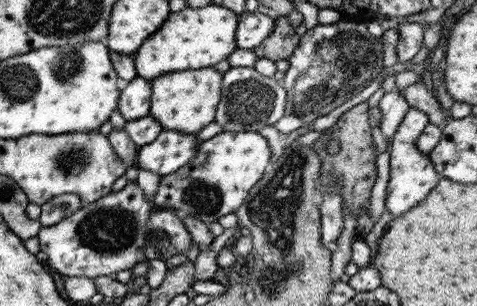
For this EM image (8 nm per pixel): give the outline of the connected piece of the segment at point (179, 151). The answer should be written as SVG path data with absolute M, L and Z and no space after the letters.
M163 129L155 140L139 148L137 167L159 175L174 173L196 155L196 135Z

